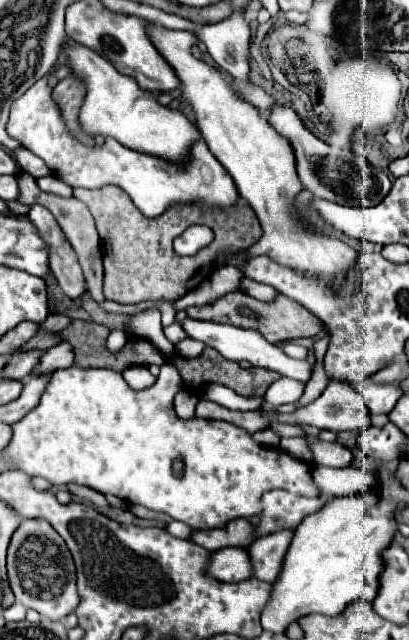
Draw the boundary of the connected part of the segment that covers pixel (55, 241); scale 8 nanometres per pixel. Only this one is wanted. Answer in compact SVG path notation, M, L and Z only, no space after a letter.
M31 206L29 218L33 224L37 224L41 238L49 244L49 264L51 272L55 274L59 286L65 295L71 299L81 294L81 288L85 288L85 276L81 272L77 254L73 246L69 244L65 232L57 224L55 216L45 206Z

